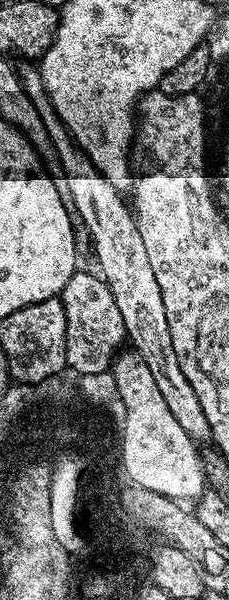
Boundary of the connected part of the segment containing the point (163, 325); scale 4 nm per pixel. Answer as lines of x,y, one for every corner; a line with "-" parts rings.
28,65
28,68
23,68
22,78
30,101
34,101
34,105
46,125
46,133
52,142
55,158
57,160
60,158
60,167
64,170
61,171
63,178
68,180
67,198
70,200
71,208
78,216
79,222
81,219
85,229
88,230
88,239
92,242
92,251
96,254
97,265
100,266
98,274
110,289
110,293
114,293
114,302
118,304
118,313
122,313
124,334
131,350
140,355
142,361
146,361
146,369
150,369
150,374
154,376
154,385
158,385
158,393
162,393
162,398
166,400
166,406
170,408
170,413
174,413
174,421
178,421
178,425
182,425
182,429
186,429
186,433
192,439
197,441
211,440
210,421
206,421
206,413
202,413
202,401
198,401
198,393
194,389
194,385
190,385
190,381
186,381
182,357
178,353
174,353
174,341
170,337
170,321
166,313
162,289
158,289
158,277
154,277
154,268
150,265
150,256
146,254
146,244
142,242
142,233
136,224
133,210
129,204
128,207
124,204
120,197
121,192
113,186
107,177
100,174
100,170
88,159
87,153
72,140
71,133
64,128
55,109
52,108
51,101
48,100
48,94
44,91
44,82
39,70
35,66

